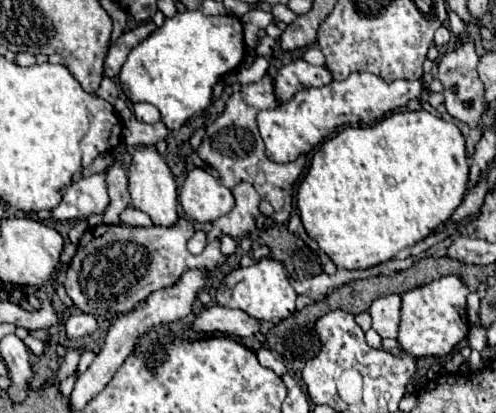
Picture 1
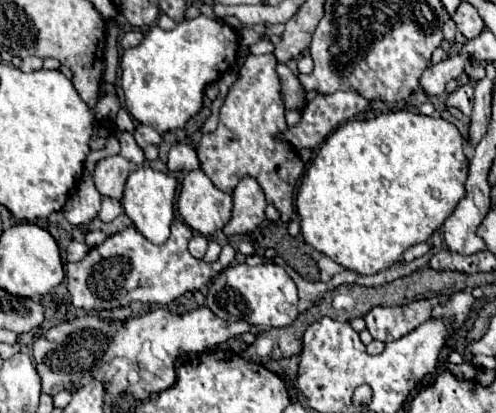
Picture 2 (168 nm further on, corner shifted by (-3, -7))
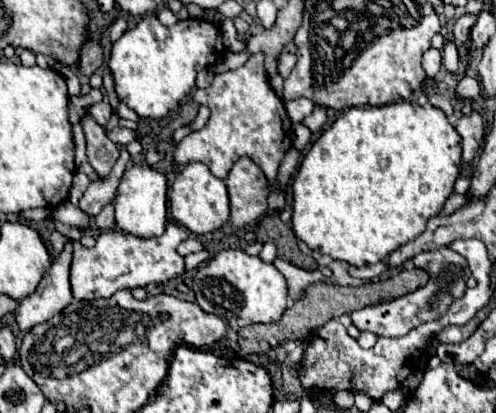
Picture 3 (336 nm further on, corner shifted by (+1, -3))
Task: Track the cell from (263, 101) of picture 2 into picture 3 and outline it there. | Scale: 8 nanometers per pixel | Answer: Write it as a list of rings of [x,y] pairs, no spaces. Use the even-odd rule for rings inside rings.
[[[250,55],[250,59],[240,69],[216,75],[214,83],[208,89],[198,89],[192,97],[198,103],[206,103],[212,113],[204,129],[190,133],[176,145],[174,163],[188,165],[192,161],[200,161],[208,165],[212,175],[218,175],[218,179],[226,179],[236,159],[248,157],[262,169],[270,189],[274,191],[278,167],[284,153],[292,147],[294,131],[282,99],[270,87],[264,69],[264,55]]]

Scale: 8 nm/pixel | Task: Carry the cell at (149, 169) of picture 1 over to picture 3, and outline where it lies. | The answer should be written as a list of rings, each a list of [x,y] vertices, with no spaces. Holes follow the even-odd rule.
[[[132,165],[124,173],[124,179],[118,185],[118,193],[114,199],[116,227],[144,239],[162,235],[166,229],[166,191],[168,183],[160,171],[148,165]]]

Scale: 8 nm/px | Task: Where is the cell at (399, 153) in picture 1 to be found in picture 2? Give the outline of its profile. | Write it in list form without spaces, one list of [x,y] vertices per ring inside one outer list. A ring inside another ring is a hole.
[[[412,111],[380,113],[372,119],[352,119],[340,125],[320,147],[296,195],[302,237],[316,251],[360,275],[374,275],[402,259],[402,253],[442,227],[464,195],[468,159],[460,131],[442,117]]]

